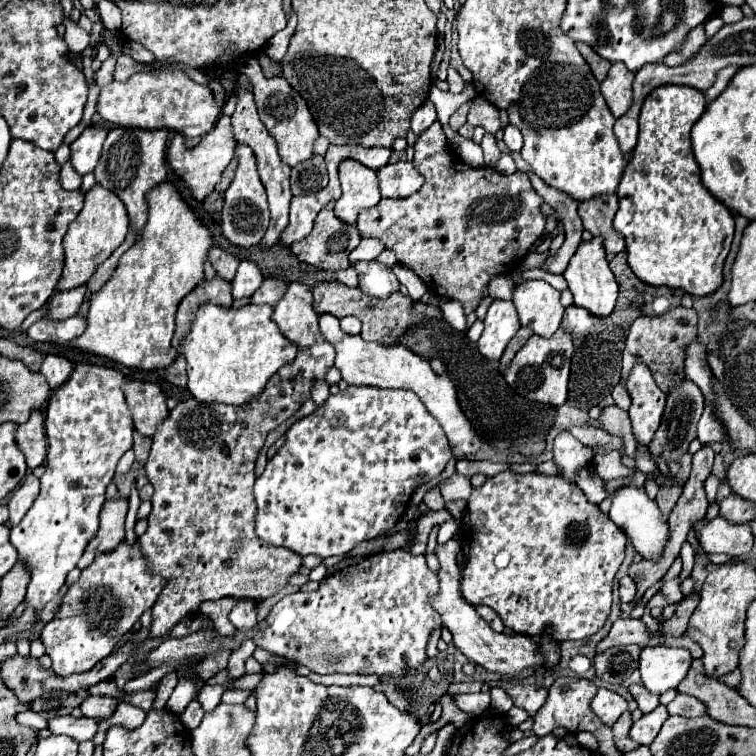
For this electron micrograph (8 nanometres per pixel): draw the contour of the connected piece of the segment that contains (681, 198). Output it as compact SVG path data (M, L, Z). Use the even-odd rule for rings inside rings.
M660 86L646 98L638 146L622 174L620 210L614 218L614 228L626 238L628 266L642 282L680 288L698 298L722 286L722 268L734 236L732 212L702 186L692 152L690 130L704 110L704 94L686 86Z

